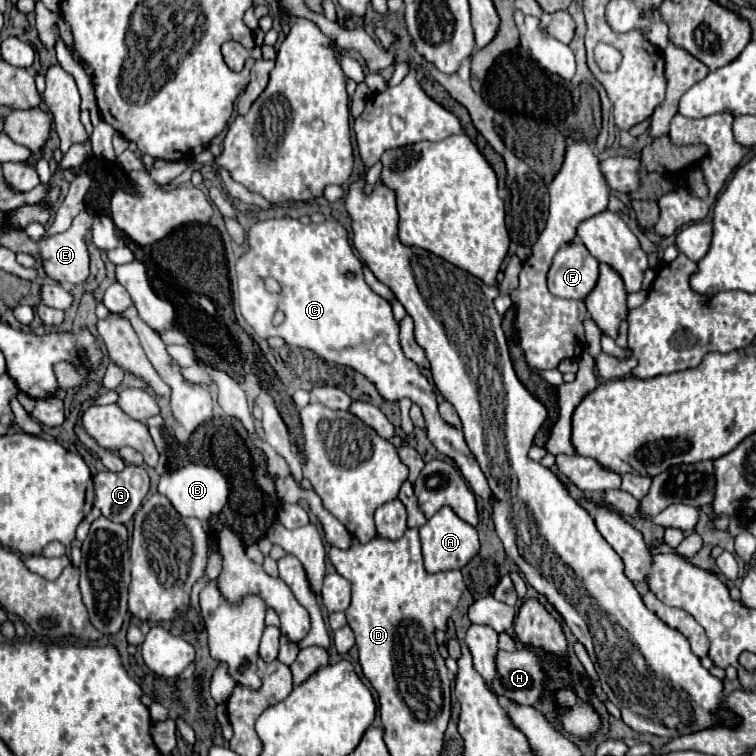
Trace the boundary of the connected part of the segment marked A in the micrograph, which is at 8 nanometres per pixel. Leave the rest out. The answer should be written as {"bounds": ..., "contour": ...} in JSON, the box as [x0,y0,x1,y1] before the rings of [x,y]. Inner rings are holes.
{"bounds":[419,506,479,574],"contour":[[[443,506],[435,516],[427,520],[425,526],[419,528],[421,546],[423,546],[423,558],[425,558],[425,570],[429,574],[463,568],[479,550],[479,538],[471,524],[463,522],[449,506]]]}

